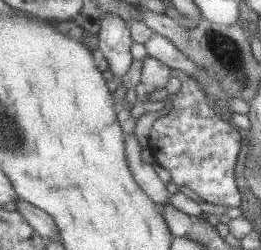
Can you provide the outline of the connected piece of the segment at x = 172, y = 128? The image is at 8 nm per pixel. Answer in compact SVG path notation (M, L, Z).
M178 70L176 71L176 75L178 75L183 82L183 89L180 93L177 94L177 97L174 101L169 105L170 111L168 114L163 114L161 118L158 118L155 121L155 125L151 130L150 137L150 150L157 162L159 162L164 168L169 170L172 173L172 181L177 185L184 185L184 187L189 187L194 191L198 196L200 196L204 201L208 203L213 203L216 205L223 205L226 209L230 206L232 208L240 208L240 191L238 191L238 185L236 185L236 179L234 179L234 167L236 167L236 159L238 158L238 154L242 152L242 139L239 133L240 129L236 129L236 127L232 127L231 123L226 123L226 119L222 118L221 115L216 115L214 109L209 106L207 96L204 91L201 89L200 85L197 83L196 79L192 77L192 75L185 73L184 71Z

